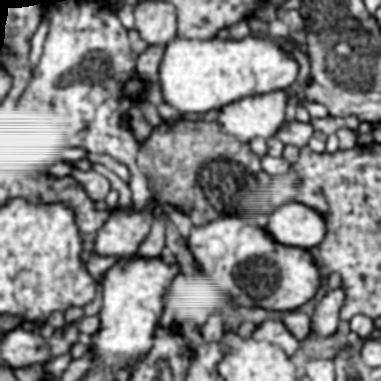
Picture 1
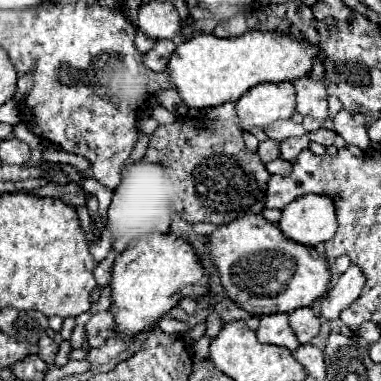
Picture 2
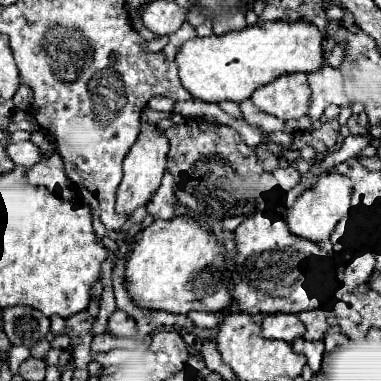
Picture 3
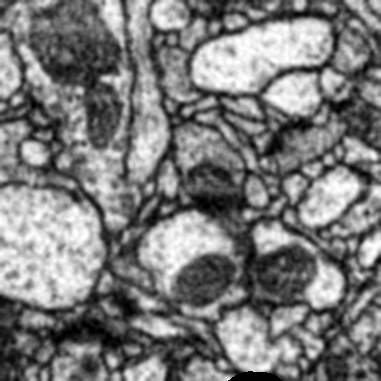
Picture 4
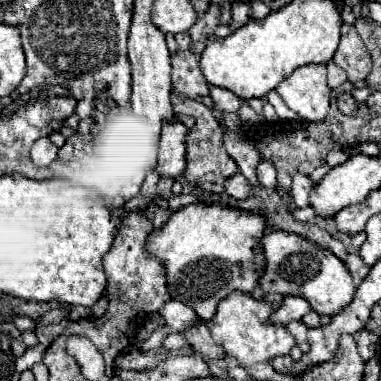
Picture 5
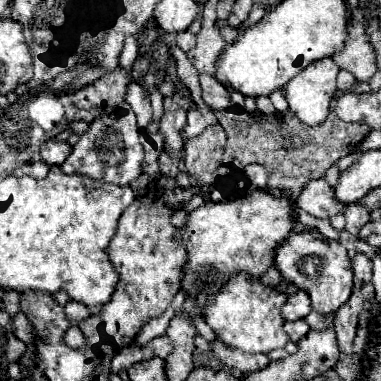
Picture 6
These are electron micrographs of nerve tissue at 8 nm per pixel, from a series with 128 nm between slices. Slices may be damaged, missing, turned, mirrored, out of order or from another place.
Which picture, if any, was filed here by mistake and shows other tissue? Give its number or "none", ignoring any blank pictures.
none

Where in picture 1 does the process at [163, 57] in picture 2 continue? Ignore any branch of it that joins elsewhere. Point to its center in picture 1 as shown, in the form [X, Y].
[148, 63]

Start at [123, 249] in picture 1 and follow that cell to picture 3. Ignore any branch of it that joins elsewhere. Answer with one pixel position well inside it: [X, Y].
[143, 169]

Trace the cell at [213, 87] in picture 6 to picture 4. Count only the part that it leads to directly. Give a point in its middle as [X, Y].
[249, 107]

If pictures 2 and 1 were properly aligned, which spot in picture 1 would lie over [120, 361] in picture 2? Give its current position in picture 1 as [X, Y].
[120, 361]

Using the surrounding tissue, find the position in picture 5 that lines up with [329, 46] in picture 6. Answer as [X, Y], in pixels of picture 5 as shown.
[329, 46]

